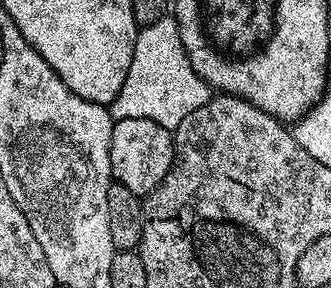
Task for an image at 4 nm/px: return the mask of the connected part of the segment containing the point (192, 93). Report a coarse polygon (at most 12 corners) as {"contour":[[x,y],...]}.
{"contour":[[173,17],[142,25],[109,105],[175,130],[213,90]]}

